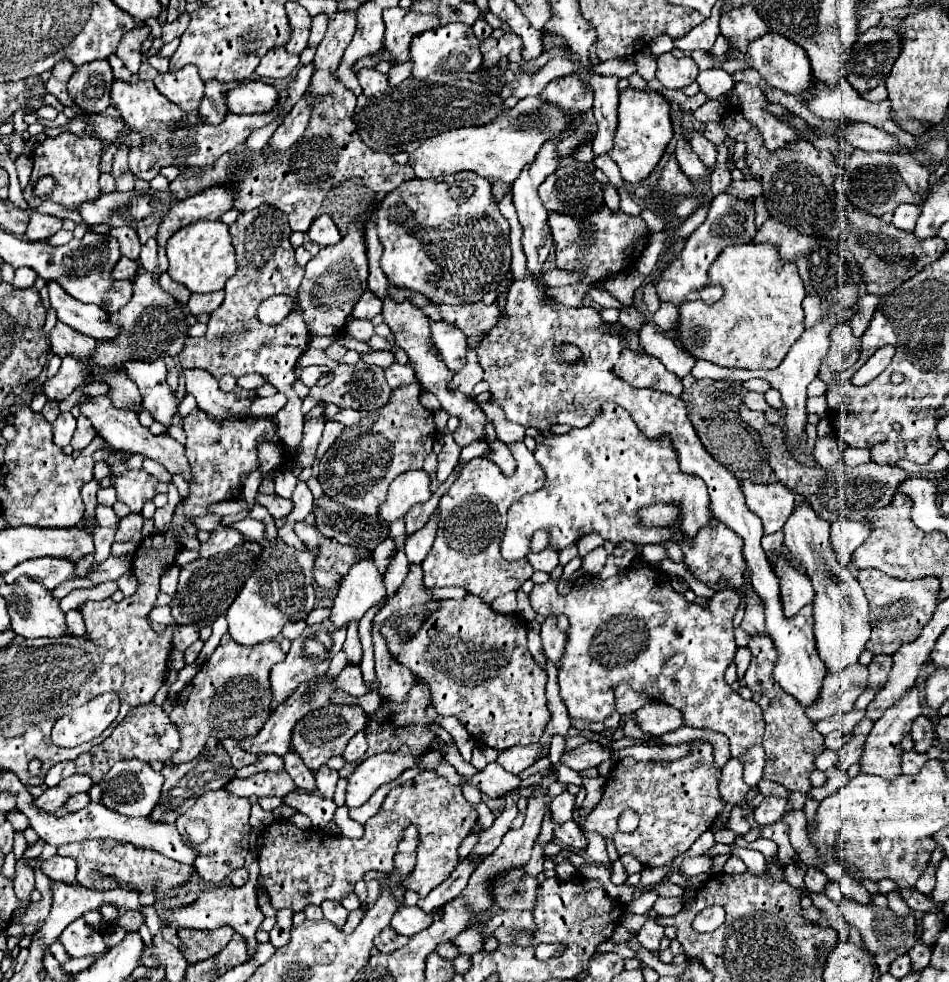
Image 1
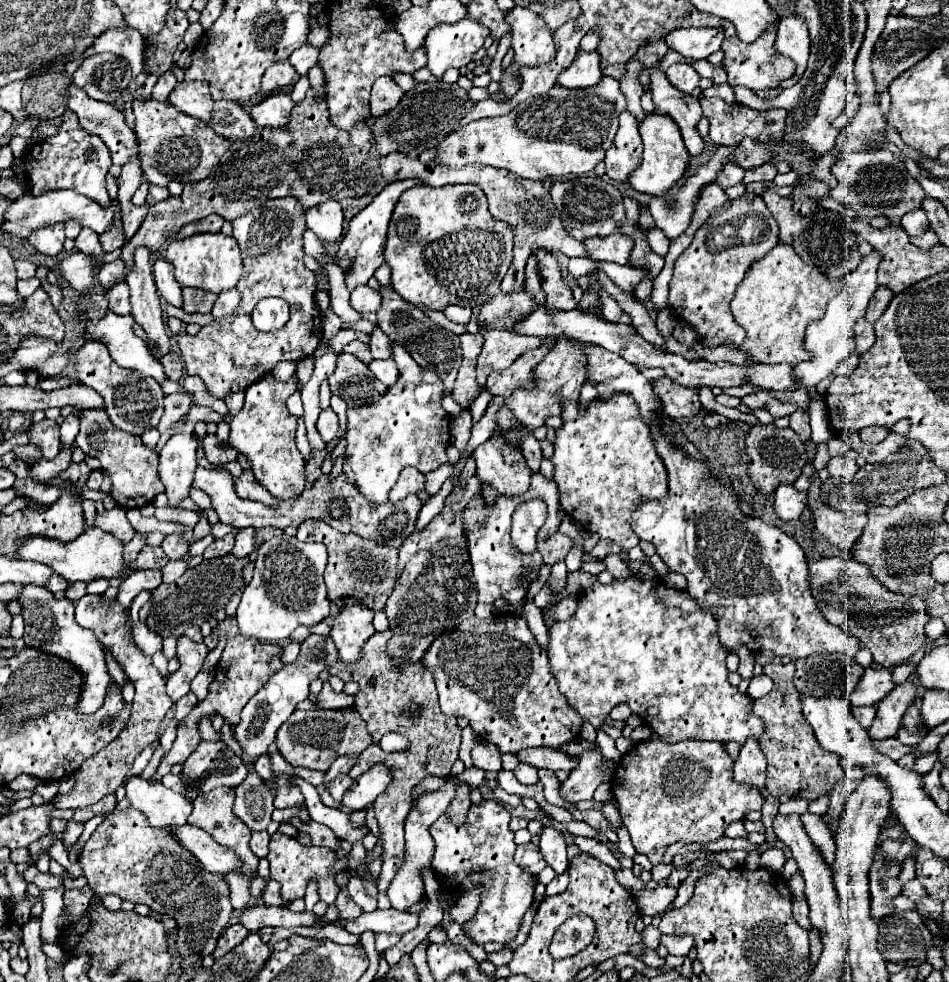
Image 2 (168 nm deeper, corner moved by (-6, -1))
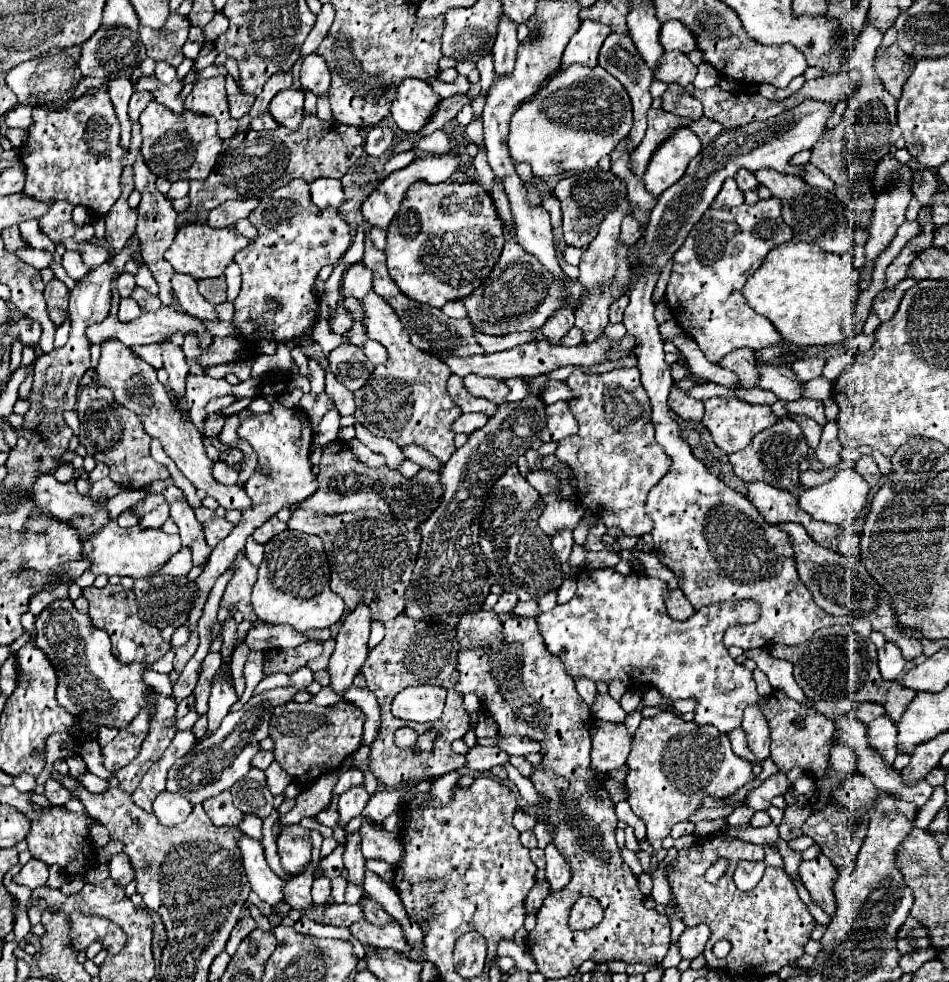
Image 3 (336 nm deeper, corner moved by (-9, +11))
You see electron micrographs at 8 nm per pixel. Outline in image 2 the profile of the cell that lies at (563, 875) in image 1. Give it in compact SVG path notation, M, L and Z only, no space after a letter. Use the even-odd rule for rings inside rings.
M568 871L560 873L556 879L552 879L552 881L546 885L546 895L556 895L556 893L562 893L566 887L568 887Z

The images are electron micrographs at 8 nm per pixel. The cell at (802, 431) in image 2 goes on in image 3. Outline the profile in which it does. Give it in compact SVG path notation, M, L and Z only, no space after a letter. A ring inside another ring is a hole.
M805 419L805 421L801 421L801 423L799 423L799 427L801 427L801 431L803 431L803 435L805 435L807 443L809 443L809 447L811 447L811 449L815 449L815 447L819 445L821 425L819 425L819 423L815 423L813 419Z

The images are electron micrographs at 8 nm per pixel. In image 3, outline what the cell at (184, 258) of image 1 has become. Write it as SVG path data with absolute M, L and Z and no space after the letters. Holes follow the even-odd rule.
M185 223L177 229L173 245L165 251L165 261L171 263L171 267L177 273L191 275L193 279L205 279L205 277L219 277L223 275L225 267L233 261L235 253L245 249L249 241L237 233L235 229L213 229L207 223Z

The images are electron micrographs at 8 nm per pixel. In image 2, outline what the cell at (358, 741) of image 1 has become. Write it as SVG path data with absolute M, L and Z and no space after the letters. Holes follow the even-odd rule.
M338 757L334 763L332 763L332 767L326 771L326 781L324 783L328 783L328 781L332 781L338 773L348 773L352 767L354 767L354 763L358 761L358 757Z

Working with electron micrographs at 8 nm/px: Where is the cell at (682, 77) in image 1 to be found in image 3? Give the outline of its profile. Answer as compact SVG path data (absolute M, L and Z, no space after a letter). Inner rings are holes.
M663 53L661 61L657 61L655 67L655 79L663 83L679 83L679 85L689 85L693 83L697 75L697 67L687 59L685 53Z

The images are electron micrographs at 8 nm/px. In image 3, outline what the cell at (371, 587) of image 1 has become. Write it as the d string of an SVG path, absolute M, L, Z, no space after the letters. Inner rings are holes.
M359 605L353 613L349 613L341 625L337 635L337 647L329 661L331 687L341 697L353 685L353 679L361 673L361 667L367 659L369 647L369 627L371 627L371 609L367 605Z

